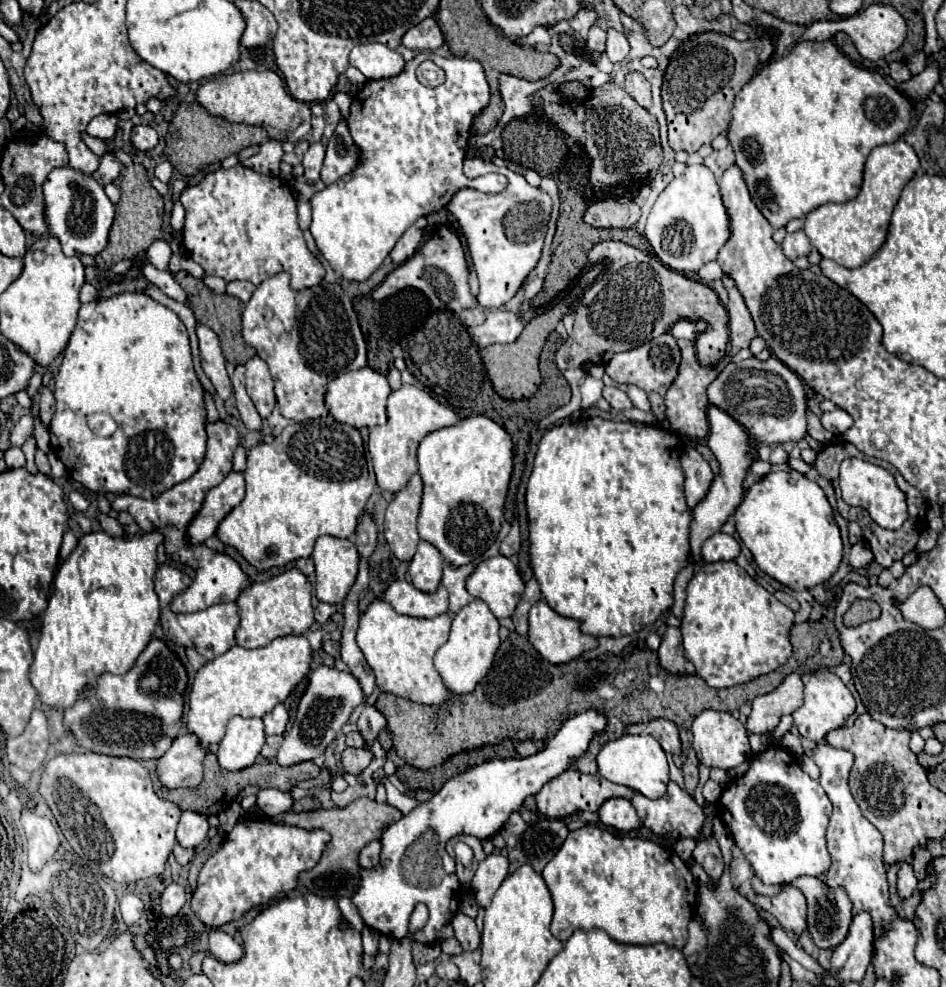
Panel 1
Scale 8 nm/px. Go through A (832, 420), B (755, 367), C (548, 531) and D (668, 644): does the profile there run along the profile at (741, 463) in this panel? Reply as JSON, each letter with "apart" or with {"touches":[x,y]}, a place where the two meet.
{"A":"apart","B":{"touches":[733,420]},"C":{"touches":[690,532]},"D":"apart"}

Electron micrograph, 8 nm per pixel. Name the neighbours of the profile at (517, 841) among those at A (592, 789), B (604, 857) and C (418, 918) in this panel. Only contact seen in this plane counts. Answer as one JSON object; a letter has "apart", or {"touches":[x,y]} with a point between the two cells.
{"A":{"touches":[552,818]},"B":{"touches":[555,853]},"C":"apart"}

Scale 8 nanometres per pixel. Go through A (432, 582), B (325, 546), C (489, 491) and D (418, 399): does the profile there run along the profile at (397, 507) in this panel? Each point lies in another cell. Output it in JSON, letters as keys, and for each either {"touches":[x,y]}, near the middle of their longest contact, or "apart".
{"A":{"touches":[415,551]},"B":"apart","C":{"touches":[420,505]},"D":{"touches":[406,484]}}

